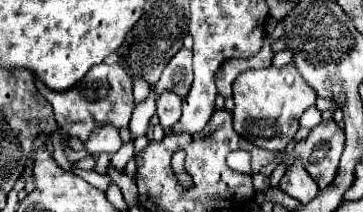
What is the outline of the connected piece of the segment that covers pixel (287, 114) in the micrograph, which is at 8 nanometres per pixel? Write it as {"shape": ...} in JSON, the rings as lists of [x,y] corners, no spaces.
{"shape":[[[294,63],[280,69],[270,65],[266,69],[244,71],[234,81],[234,129],[256,147],[276,153],[284,151],[300,129],[298,119],[316,103],[316,97],[316,91],[298,75]]]}

